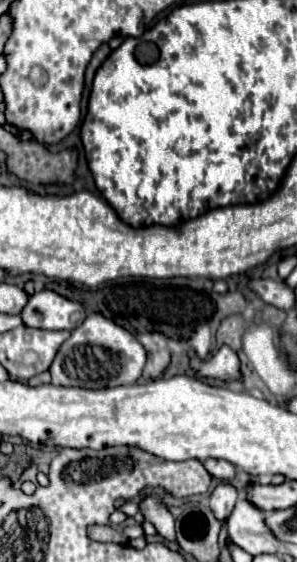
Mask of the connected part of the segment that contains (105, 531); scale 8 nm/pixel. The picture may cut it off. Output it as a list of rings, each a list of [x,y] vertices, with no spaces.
[[[108,524],[106,526],[90,526],[88,536],[96,542],[116,542],[116,544],[126,544],[128,542],[128,538],[122,532],[118,532],[116,528],[112,528]]]

